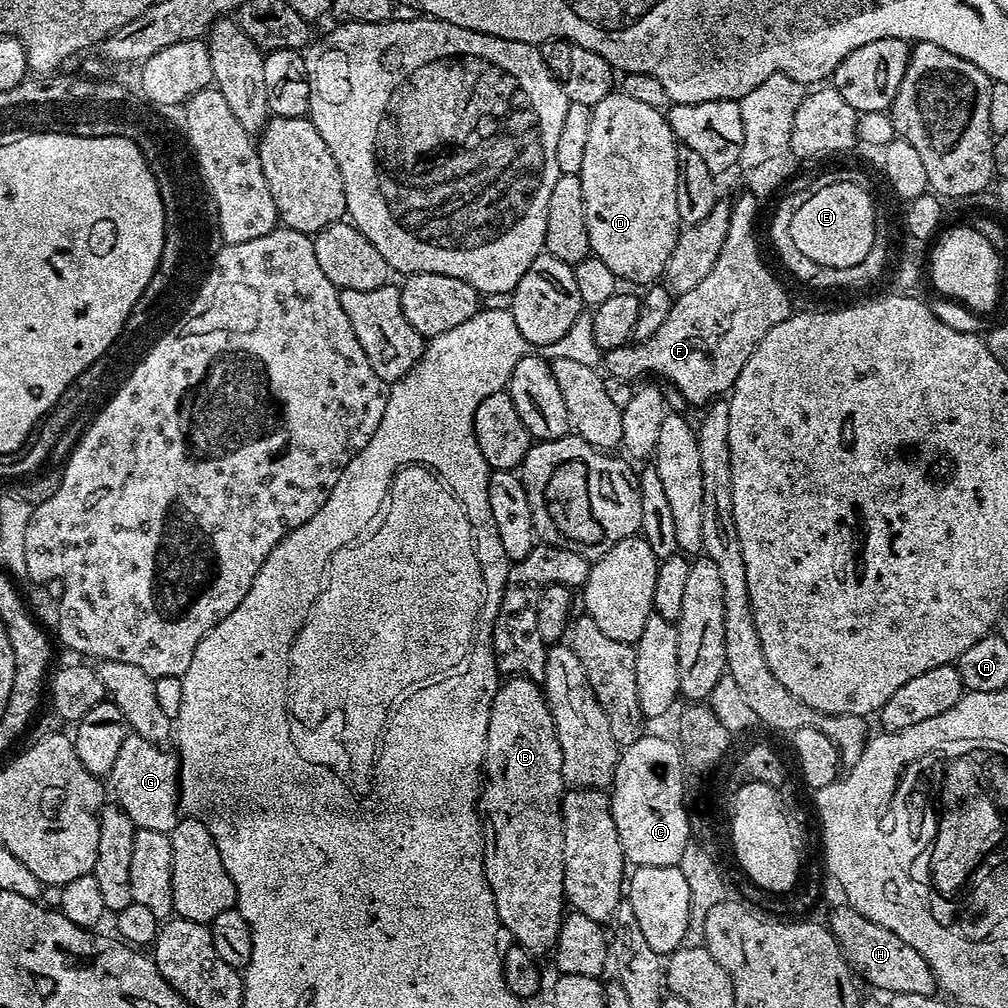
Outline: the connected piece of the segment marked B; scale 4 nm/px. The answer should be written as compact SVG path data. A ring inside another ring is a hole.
M514 676L505 679L499 690L494 694L494 702L490 706L490 726L486 730L486 750L484 751L484 766L478 811L480 826L484 829L484 869L486 882L490 882L490 890L494 894L494 906L498 910L501 929L513 936L519 947L533 954L551 953L556 946L558 932L566 915L564 899L564 823L562 822L562 802L566 785L562 774L562 746L558 746L558 734L554 726L552 711L548 709L548 701L544 699L543 687L537 681L526 676Z

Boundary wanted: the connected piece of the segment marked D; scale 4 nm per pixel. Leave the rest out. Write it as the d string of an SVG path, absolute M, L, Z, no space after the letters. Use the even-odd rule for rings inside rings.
M614 90L602 102L592 105L590 135L582 162L580 181L586 206L586 234L590 238L591 255L606 263L621 281L647 286L663 277L666 262L678 242L682 227L678 218L678 194L682 191L676 157L676 135L668 125L667 115L654 106L645 106L635 98Z

